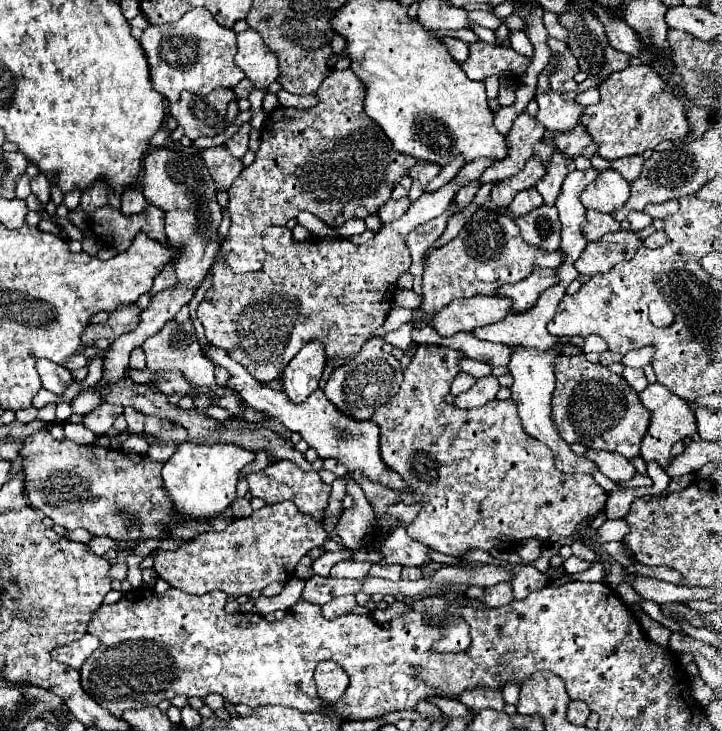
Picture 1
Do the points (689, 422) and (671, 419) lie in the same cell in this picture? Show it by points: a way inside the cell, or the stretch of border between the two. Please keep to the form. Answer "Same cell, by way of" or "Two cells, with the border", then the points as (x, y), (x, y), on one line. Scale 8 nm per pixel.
Same cell, by way of (680, 417)

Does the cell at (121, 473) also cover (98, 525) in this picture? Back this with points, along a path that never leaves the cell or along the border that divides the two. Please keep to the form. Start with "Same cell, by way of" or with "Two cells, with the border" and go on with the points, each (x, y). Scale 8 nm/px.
Same cell, by way of (111, 497), (106, 504), (92, 514)

